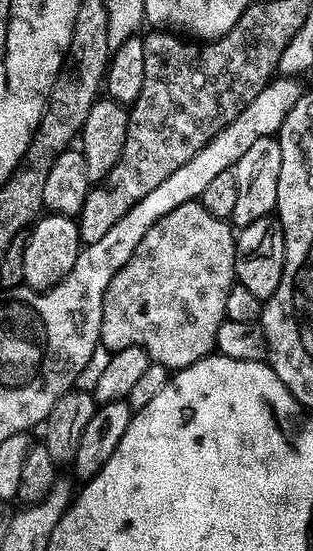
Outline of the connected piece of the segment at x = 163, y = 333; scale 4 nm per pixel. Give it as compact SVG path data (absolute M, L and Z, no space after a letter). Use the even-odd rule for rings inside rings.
M192 201L177 205L161 217L141 237L129 261L109 281L103 297L103 316L99 342L108 352L140 347L147 351L150 362L168 369L188 367L215 351L217 329L221 329L225 313L225 297L236 282L235 240L236 232L225 219L213 217L202 202Z

